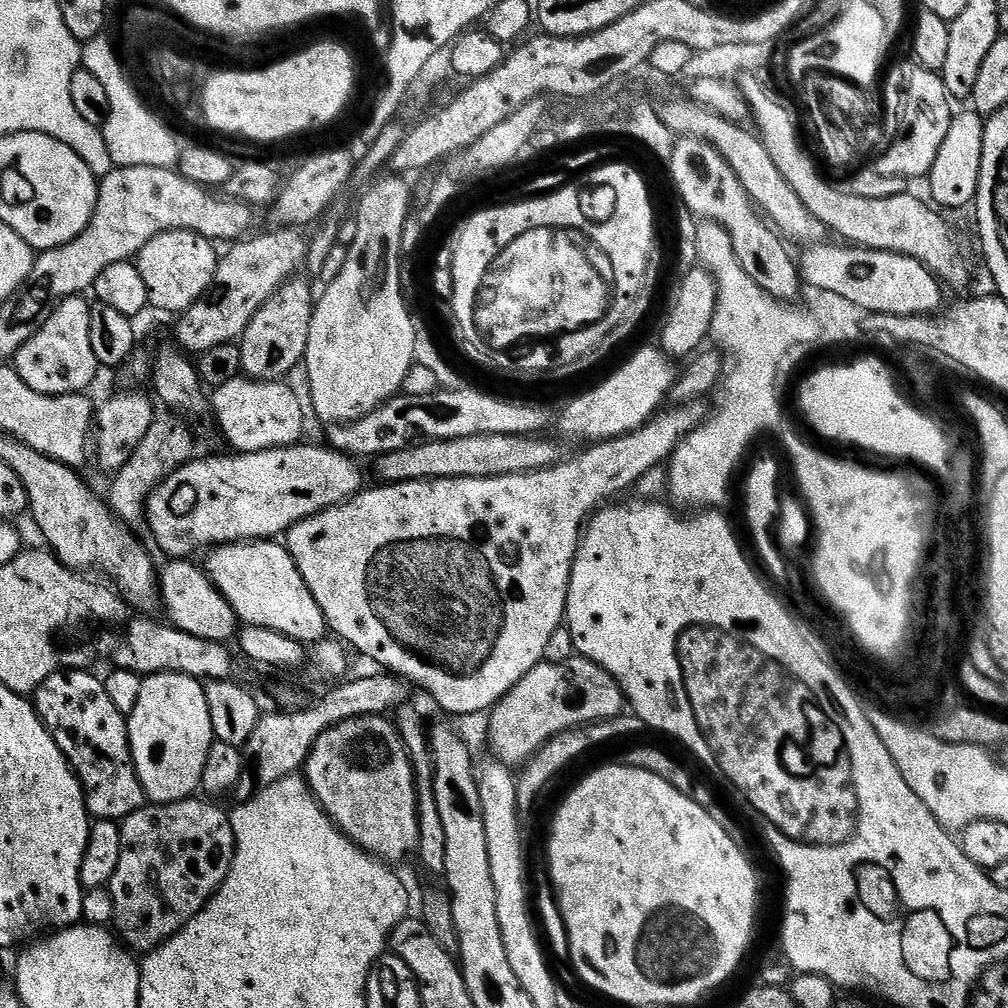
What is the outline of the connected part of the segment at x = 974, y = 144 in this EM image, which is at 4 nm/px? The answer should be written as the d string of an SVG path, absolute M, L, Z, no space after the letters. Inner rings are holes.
M974 110L967 111L957 111L953 115L950 130L942 141L942 150L938 150L938 158L934 158L934 166L926 177L928 188L932 191L931 199L941 209L964 208L967 204L969 207L975 201L976 193L980 191L985 117Z

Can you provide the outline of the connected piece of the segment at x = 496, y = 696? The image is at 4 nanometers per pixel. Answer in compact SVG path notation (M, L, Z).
M697 402L680 407L669 407L669 412L661 411L659 414L653 416L651 420L641 423L640 429L637 432L628 432L624 436L615 436L612 440L601 440L593 443L591 446L585 447L588 449L586 449L581 456L576 456L573 460L571 460L571 458L565 459L563 462L553 466L553 468L543 468L540 472L523 472L522 474L514 474L513 476L491 476L490 478L466 478L465 476L455 476L454 478L442 478L441 480L411 480L405 484L385 483L383 486L380 486L384 488L370 489L371 487L369 487L367 490L357 492L351 500L345 500L343 504L335 504L333 508L327 508L325 512L320 512L316 516L306 518L302 522L295 524L294 527L289 528L286 533L286 547L288 553L294 558L294 562L302 574L302 578L306 578L306 586L310 586L310 594L314 594L314 602L318 602L318 606L322 606L322 614L326 618L329 629L331 629L349 649L355 650L355 648L357 648L366 659L373 660L376 664L381 664L381 666L384 667L381 669L387 670L391 675L400 677L401 680L407 682L409 685L415 686L415 684L417 684L422 691L429 692L429 694L436 699L437 706L440 707L442 711L449 712L452 718L457 718L466 714L478 714L479 712L487 713L500 703L503 696L508 695L508 691L514 686L518 686L518 682L522 682L522 678L526 678L526 674L530 674L530 670L534 670L534 666L541 664L544 660L546 646L549 645L550 638L553 637L554 632L565 623L568 610L568 587L572 581L572 564L575 562L576 552L580 548L582 525L593 513L605 507L613 498L616 498L611 498L611 496L616 496L619 492L626 491L627 488L629 491L643 475L651 473L653 471L652 468L654 468L654 470L659 469L661 465L671 457L672 453L675 452L676 447L678 447L690 433L696 431L696 429L704 423L706 411L704 412L703 406L703 403Z

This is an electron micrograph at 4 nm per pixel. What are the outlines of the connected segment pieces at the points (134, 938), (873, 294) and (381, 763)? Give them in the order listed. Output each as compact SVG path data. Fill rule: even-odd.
M189 798L173 804L153 803L139 808L120 824L122 834L122 858L118 858L118 870L110 885L114 902L114 932L133 953L147 954L169 940L213 894L215 894L232 865L236 849L236 835L227 811L219 808L219 803L207 799Z
M813 244L801 251L804 253L798 256L798 267L807 287L809 284L820 292L828 292L829 297L846 298L860 306L865 314L926 316L941 311L945 303L940 293L941 281L915 256L840 244Z
M363 716L362 718L350 718L341 724L335 724L330 730L326 730L318 738L318 742L314 742L314 746L306 753L306 759L302 764L302 772L306 777L309 789L321 808L333 822L337 828L349 836L350 839L361 848L362 851L370 856L376 857L381 862L393 862L392 860L404 860L408 855L415 853L420 842L420 819L417 814L417 792L416 792L416 771L412 769L412 759L408 757L408 751L404 745L404 740L400 737L400 730L396 727L391 719L384 716Z

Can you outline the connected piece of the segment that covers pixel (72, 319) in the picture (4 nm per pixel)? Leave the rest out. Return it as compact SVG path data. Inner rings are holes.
M72 296L68 300L63 300L52 309L50 318L26 342L16 351L14 357L14 367L16 373L30 386L30 390L40 392L43 396L69 396L72 392L83 393L84 388L88 388L96 380L98 365L94 358L94 346L90 346L90 314L92 304L84 296Z

